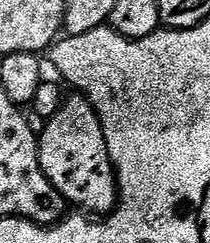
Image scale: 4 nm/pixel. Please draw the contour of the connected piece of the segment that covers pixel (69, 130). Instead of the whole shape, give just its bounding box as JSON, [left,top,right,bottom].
[37,92,119,216]

